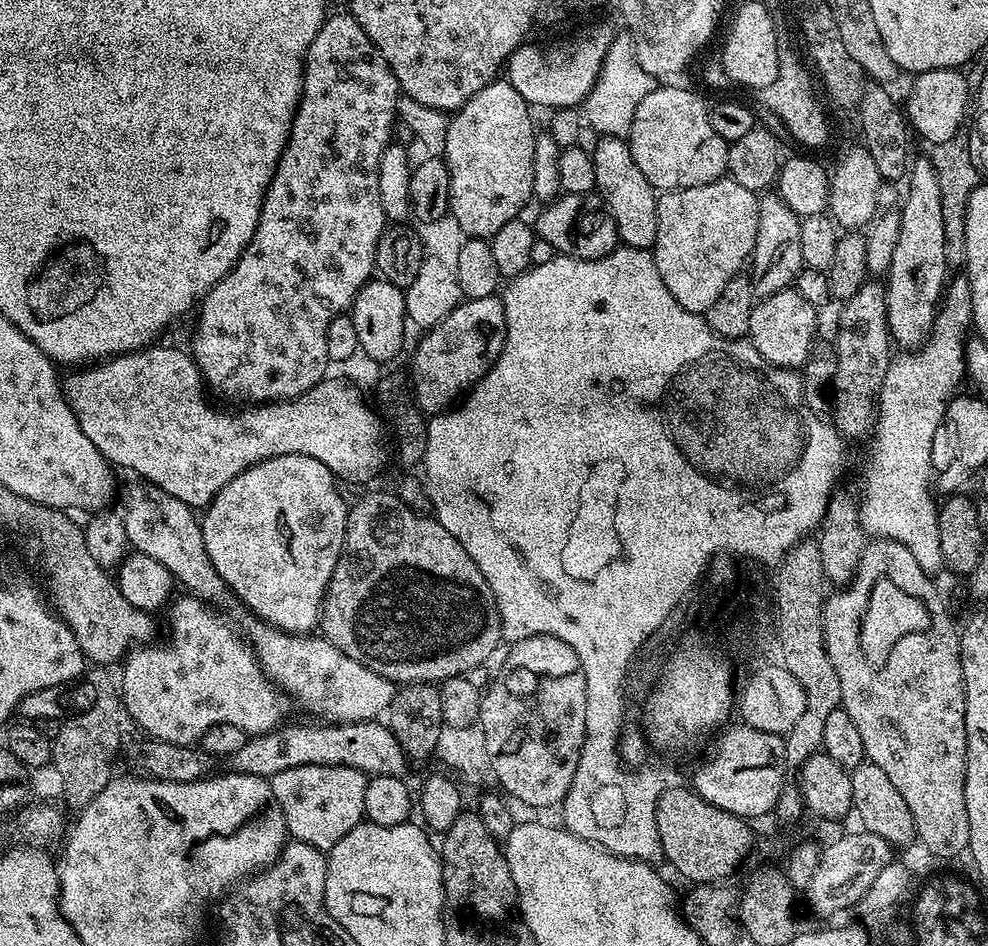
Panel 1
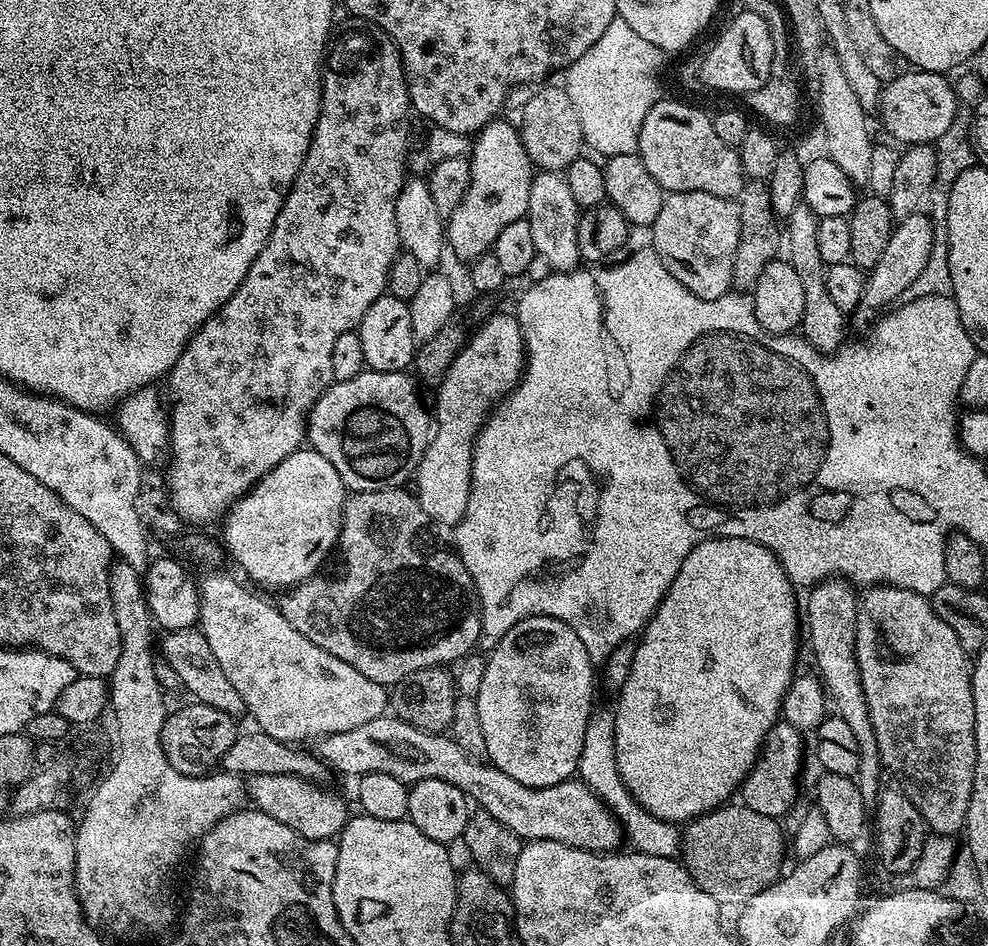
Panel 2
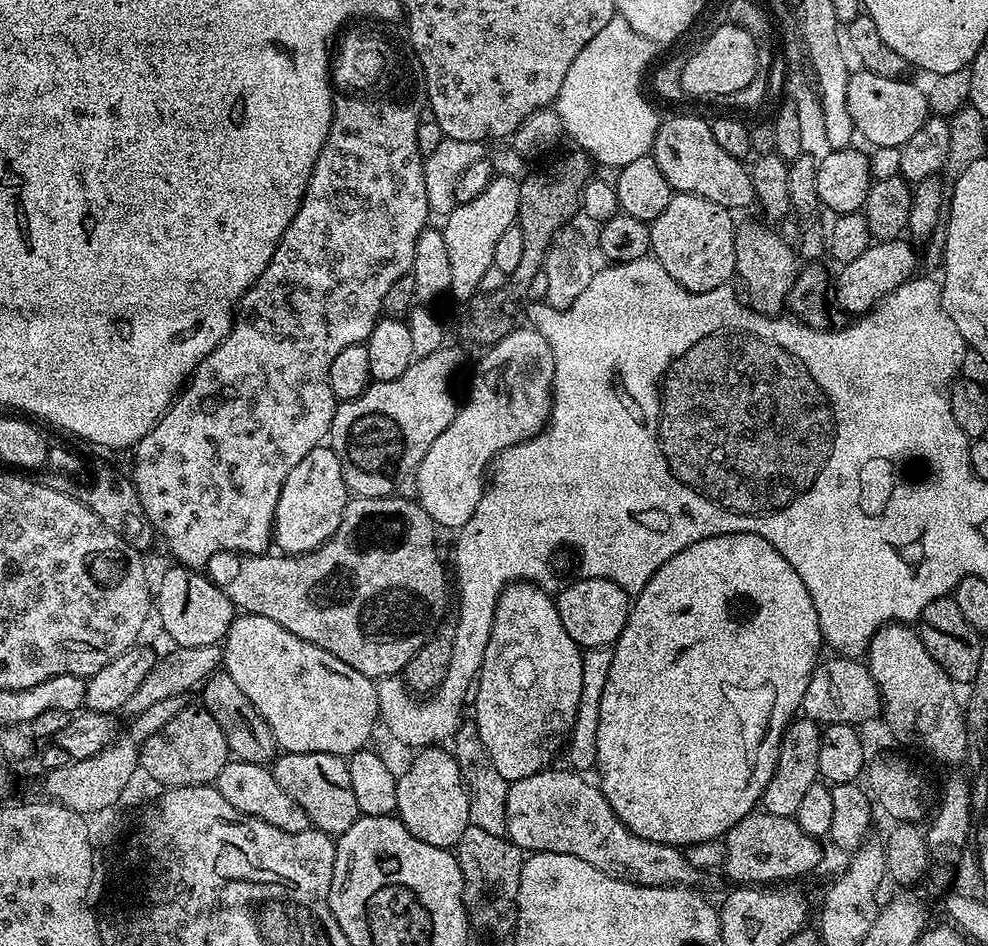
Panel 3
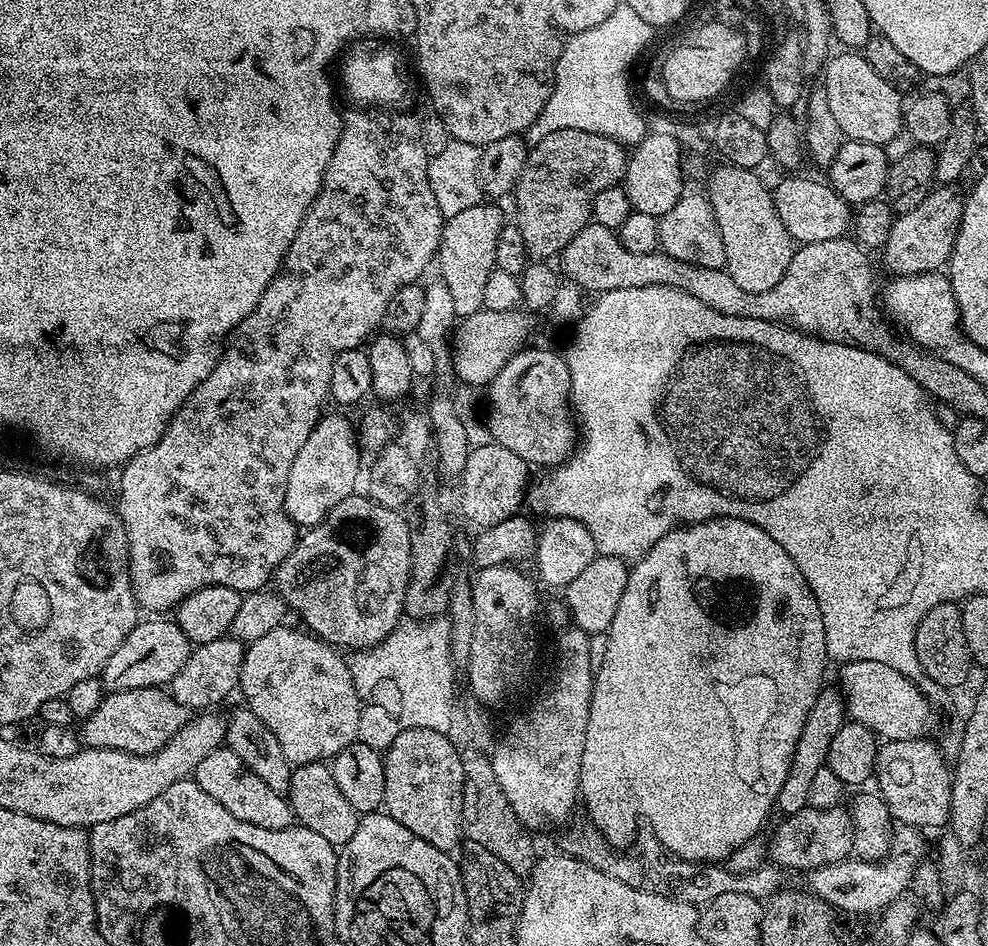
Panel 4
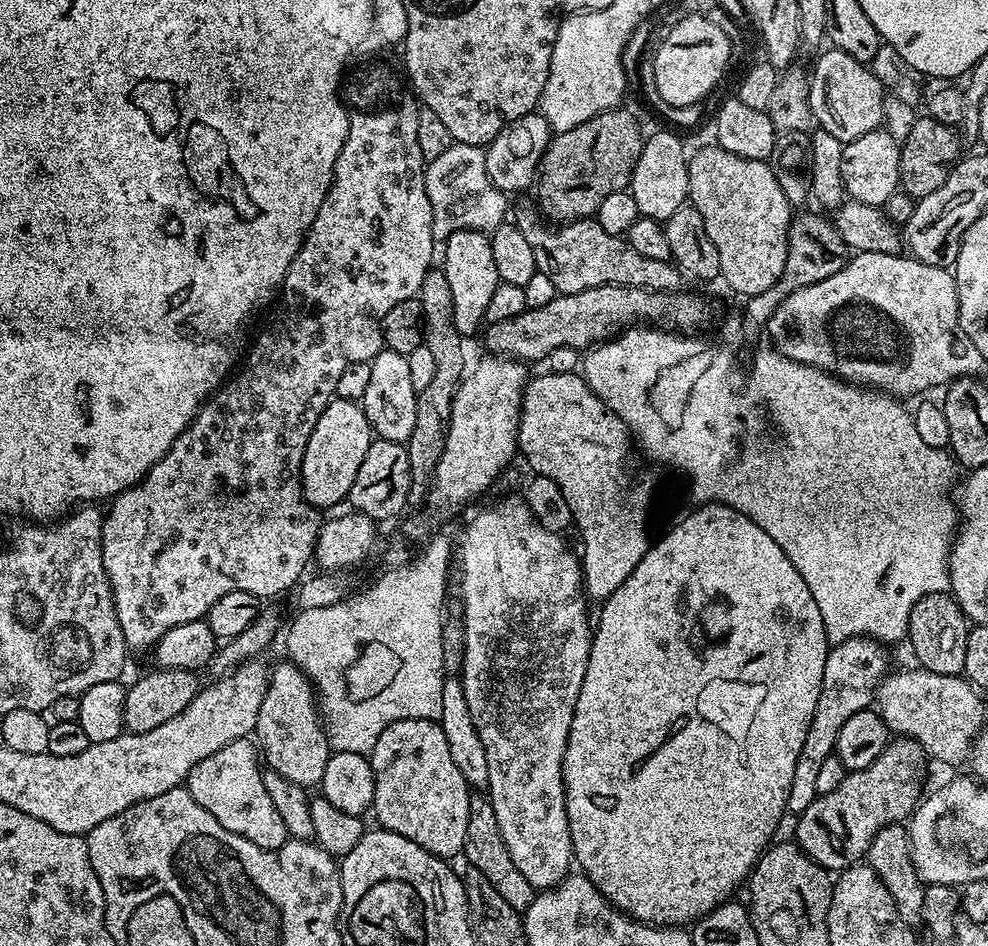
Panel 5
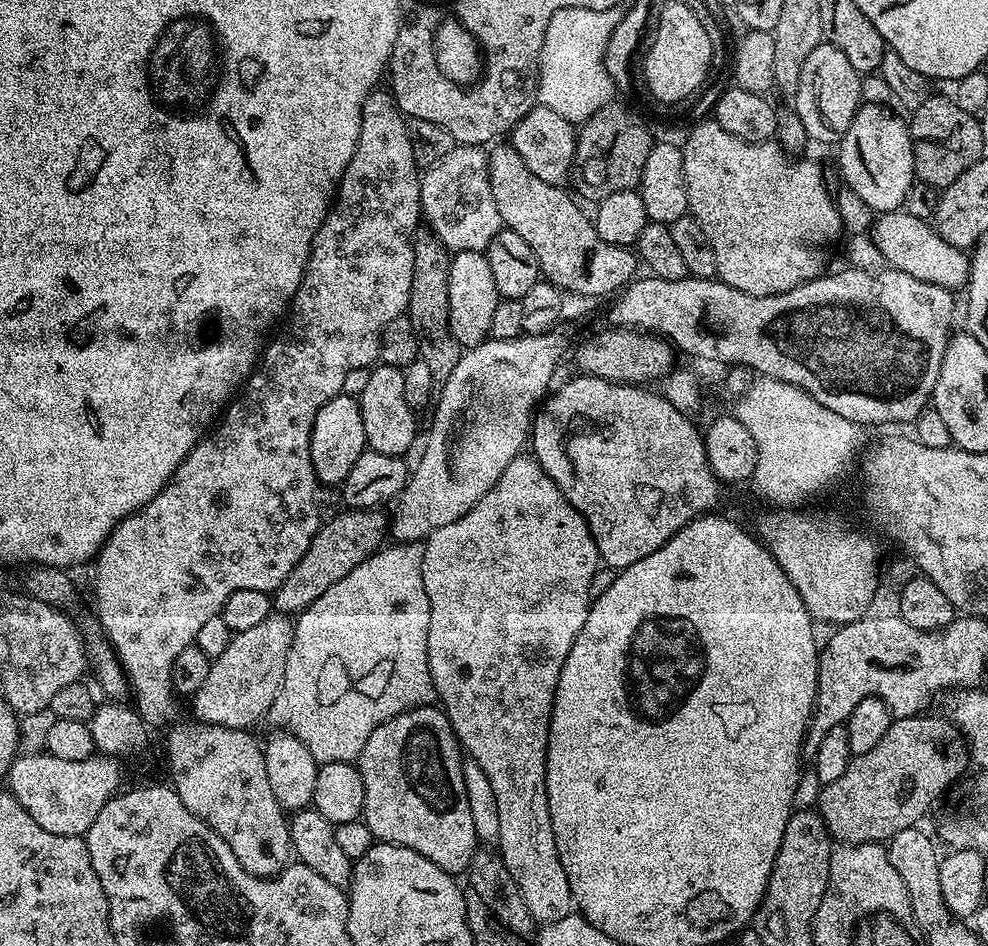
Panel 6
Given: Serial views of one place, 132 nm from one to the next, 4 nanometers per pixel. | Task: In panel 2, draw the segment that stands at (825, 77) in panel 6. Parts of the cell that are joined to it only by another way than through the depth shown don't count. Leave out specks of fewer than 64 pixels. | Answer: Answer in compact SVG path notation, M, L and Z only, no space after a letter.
M909 70L883 85L878 117L897 145L935 145L949 129L954 122L958 103L953 81L948 79L947 75L938 72Z

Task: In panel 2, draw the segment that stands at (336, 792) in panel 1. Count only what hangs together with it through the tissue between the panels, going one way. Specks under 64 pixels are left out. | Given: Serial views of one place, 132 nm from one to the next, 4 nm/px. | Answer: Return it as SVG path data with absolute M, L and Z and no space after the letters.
M267 772L247 777L246 796L254 803L255 811L270 814L270 818L290 826L298 834L311 840L332 840L339 837L350 819L350 811L336 792L323 792L321 785L309 782L291 772Z

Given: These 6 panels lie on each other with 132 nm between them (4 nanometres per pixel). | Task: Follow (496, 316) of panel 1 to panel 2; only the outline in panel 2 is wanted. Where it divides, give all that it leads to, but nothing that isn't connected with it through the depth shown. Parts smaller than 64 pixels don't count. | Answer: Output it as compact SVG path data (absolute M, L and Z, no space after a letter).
M493 314L469 335L454 362L450 362L450 370L440 379L435 389L434 431L414 473L416 501L433 525L454 526L466 514L476 435L496 405L516 389L524 375L525 363L524 335L515 315Z

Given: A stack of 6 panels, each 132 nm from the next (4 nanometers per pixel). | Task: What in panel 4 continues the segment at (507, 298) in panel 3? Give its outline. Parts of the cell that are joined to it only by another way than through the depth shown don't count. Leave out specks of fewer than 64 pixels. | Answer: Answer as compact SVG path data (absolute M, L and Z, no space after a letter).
M554 130L554 134L546 134L538 143L529 147L528 157L522 166L522 174L514 189L514 197L516 196L514 223L522 234L522 242L526 242L526 250L533 261L548 262L559 257L574 238L574 234L578 234L589 224L592 220L594 198L598 198L602 190L623 181L629 155L629 149L614 138L590 134L586 130Z

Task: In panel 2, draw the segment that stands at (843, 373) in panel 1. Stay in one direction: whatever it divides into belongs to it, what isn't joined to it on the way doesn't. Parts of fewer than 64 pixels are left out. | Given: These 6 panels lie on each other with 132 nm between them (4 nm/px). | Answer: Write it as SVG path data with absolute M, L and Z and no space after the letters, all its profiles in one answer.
M918 211L899 220L892 229L890 242L886 242L886 250L882 250L882 258L878 258L878 262L867 273L864 293L854 313L855 319L875 321L885 309L895 305L902 290L910 286L925 269L932 247L934 230L931 215Z

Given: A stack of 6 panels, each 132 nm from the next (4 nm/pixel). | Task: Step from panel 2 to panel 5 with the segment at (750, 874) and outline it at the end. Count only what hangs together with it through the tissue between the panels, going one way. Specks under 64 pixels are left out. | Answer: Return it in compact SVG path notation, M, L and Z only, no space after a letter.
M907 738L893 739L884 747L882 754L878 754L878 758L870 762L870 766L857 772L848 772L842 778L842 786L830 790L830 794L817 796L814 802L810 802L810 806L806 806L804 812L799 813L795 843L800 845L800 849L811 860L829 870L843 870L861 863L868 855L870 842L874 842L874 834L878 834L882 826L899 824L912 815L922 799L920 783L924 780L924 767L927 764L930 764L929 757L919 742Z

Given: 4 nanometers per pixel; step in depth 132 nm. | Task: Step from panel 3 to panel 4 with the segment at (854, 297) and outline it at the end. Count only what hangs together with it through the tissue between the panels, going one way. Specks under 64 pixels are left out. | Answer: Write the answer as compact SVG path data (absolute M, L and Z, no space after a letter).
M936 186L929 191L918 206L909 212L901 212L897 215L894 226L890 230L890 238L886 238L882 249L884 264L889 268L892 276L913 276L923 272L935 272L943 269L952 258L952 247L956 241L956 235L962 222L962 210L964 209L964 196L956 193L952 186Z

